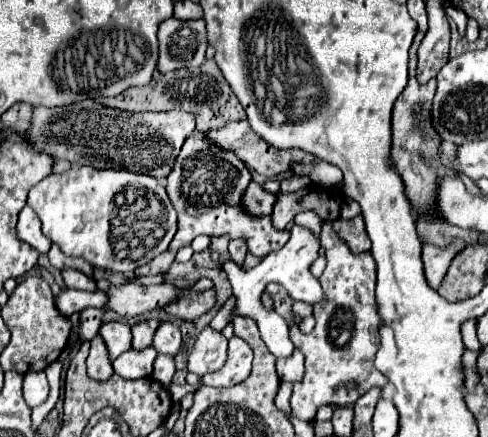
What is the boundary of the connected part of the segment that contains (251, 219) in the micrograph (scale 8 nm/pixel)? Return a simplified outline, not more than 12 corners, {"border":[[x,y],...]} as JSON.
{"border":[[202,130],[184,142],[166,182],[178,212],[154,276],[200,234],[244,238],[254,256],[288,230],[246,212],[252,174]]}

